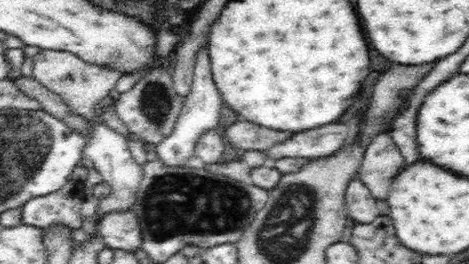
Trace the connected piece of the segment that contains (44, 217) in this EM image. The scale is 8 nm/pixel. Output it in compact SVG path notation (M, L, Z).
M68 180L59 191L33 197L21 205L22 223L43 228L66 225L70 229L81 227L83 197L77 181Z

